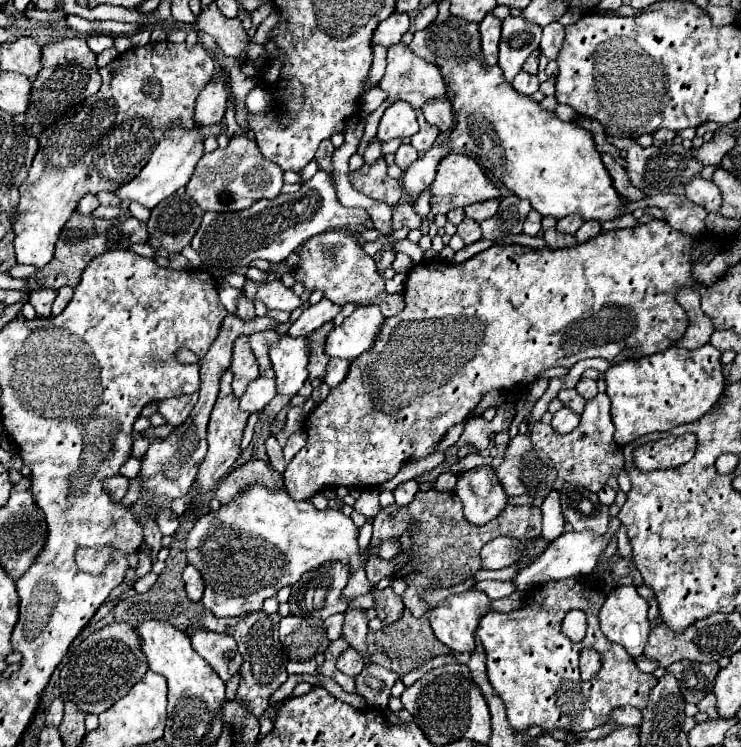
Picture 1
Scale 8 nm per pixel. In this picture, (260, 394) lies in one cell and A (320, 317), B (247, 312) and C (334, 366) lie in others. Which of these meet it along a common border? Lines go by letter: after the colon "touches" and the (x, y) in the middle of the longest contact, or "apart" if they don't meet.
A: apart
B: apart
C: apart

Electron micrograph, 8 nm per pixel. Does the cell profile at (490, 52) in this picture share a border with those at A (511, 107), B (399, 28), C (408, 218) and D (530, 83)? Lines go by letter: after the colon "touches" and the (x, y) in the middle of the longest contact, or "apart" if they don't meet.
A: touches (480, 49)
B: apart
C: apart
D: apart

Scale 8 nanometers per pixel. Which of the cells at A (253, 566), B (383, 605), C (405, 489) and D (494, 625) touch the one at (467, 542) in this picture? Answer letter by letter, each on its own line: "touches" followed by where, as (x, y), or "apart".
A: touches (381, 559)
B: touches (403, 602)
C: touches (409, 503)
D: apart

